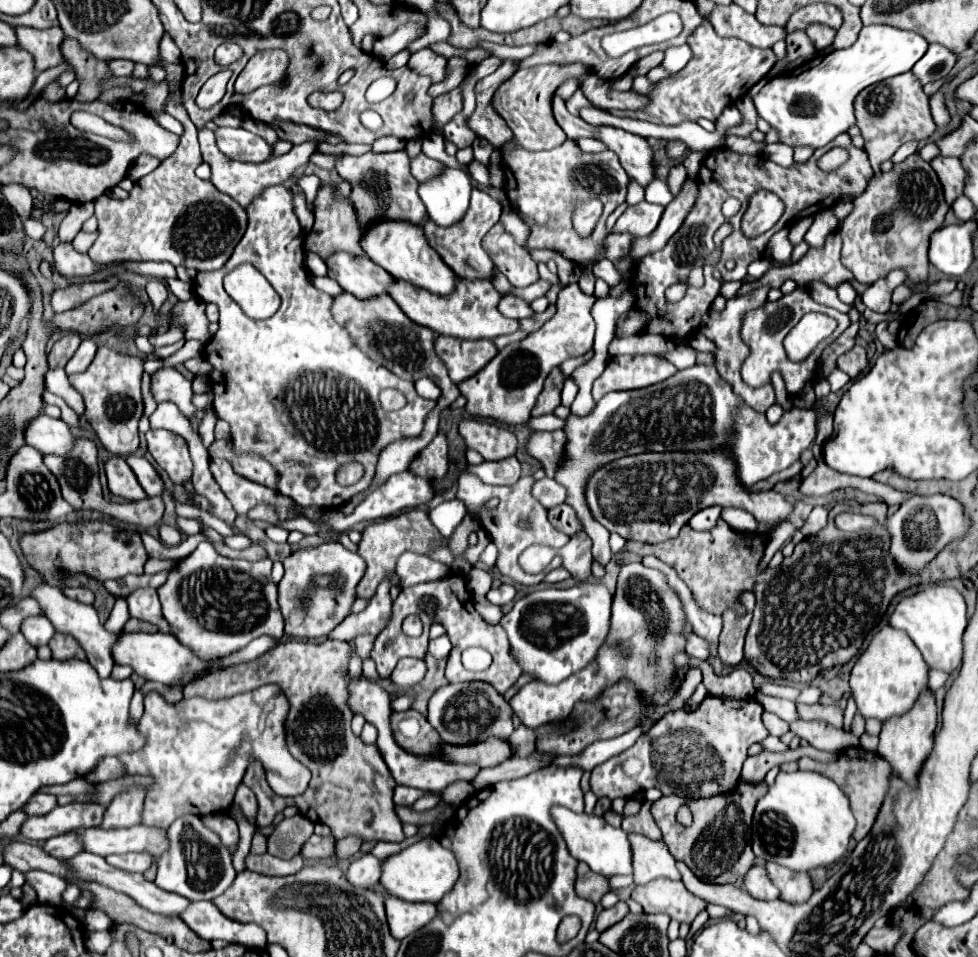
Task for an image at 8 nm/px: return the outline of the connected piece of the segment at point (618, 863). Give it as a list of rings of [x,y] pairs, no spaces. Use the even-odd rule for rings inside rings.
[[[552,808],[554,822],[558,824],[570,854],[586,862],[592,872],[602,874],[602,876],[614,876],[614,874],[632,874],[632,844],[628,840],[628,832],[622,828],[612,828],[610,824],[604,822],[600,816],[588,816],[588,814],[576,814],[568,808]]]

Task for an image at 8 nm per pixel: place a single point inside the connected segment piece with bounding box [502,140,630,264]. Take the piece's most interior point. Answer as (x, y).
(540, 185)

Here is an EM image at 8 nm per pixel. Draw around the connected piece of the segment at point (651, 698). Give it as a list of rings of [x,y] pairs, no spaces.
[[[642,562],[622,566],[612,602],[610,630],[596,658],[560,684],[546,684],[536,680],[522,686],[510,700],[514,714],[524,726],[536,728],[546,722],[566,718],[576,702],[596,702],[600,692],[612,684],[618,684],[620,680],[632,680],[644,704],[638,726],[642,726],[642,732],[648,732],[654,724],[648,714],[658,706],[666,706],[680,688],[680,666],[674,662],[674,656],[686,652],[686,622],[688,620],[676,590],[668,584],[668,578],[660,570],[646,568]]]

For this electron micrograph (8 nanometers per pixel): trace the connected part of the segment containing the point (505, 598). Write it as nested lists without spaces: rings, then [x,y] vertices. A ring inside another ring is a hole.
[[[502,584],[500,588],[496,590],[490,590],[486,594],[486,598],[492,602],[492,604],[498,604],[498,606],[504,606],[508,602],[512,602],[516,598],[516,588],[510,586],[510,584]]]

